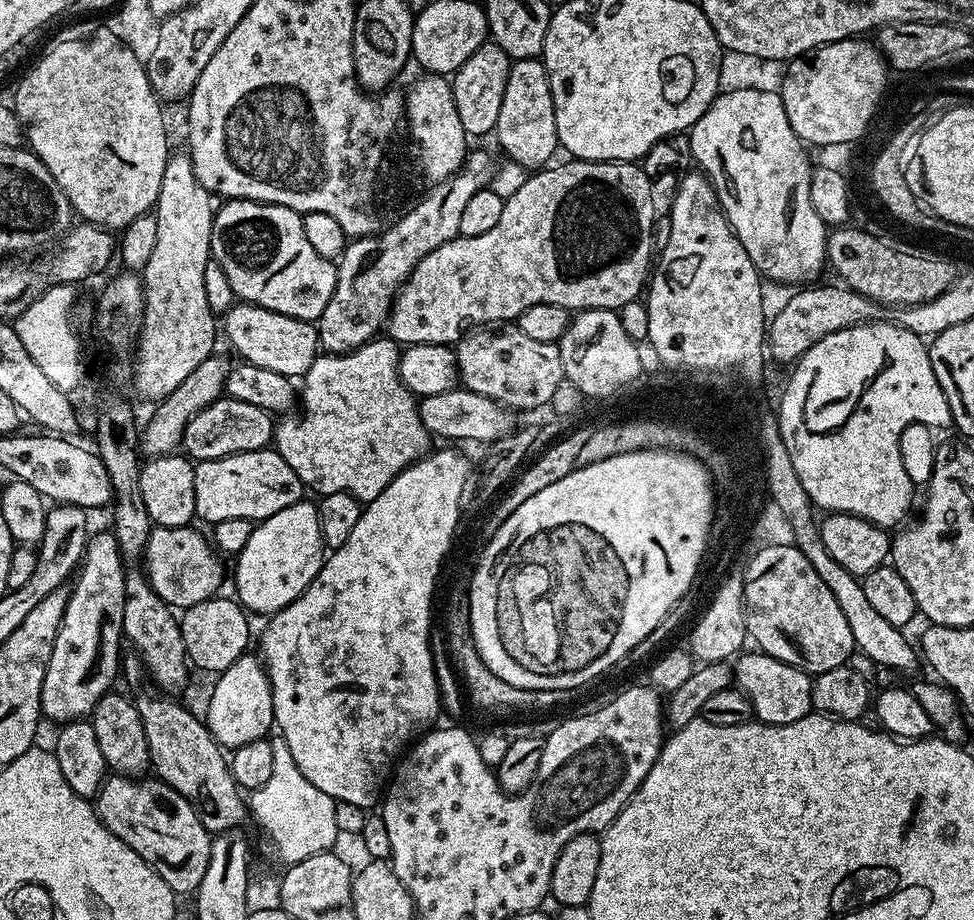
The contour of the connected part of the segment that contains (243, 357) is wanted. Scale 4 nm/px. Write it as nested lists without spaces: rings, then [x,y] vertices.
[[[237,302],[222,316],[222,336],[232,343],[241,361],[274,370],[289,378],[302,378],[310,370],[321,351],[320,333],[315,323],[290,318],[274,310]]]

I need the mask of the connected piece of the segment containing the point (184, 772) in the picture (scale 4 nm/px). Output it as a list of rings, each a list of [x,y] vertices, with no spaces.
[[[156,694],[151,700],[148,696],[135,697],[136,709],[142,718],[142,726],[146,730],[146,742],[148,743],[148,758],[150,768],[159,779],[165,784],[169,784],[174,790],[178,790],[178,794],[182,794],[182,798],[186,798],[186,802],[192,804],[192,809],[198,814],[198,818],[202,822],[202,826],[210,834],[218,832],[230,832],[241,827],[240,823],[250,816],[250,808],[240,795],[242,789],[232,777],[232,769],[230,767],[229,757],[226,755],[225,749],[221,748],[212,736],[212,731],[208,729],[207,723],[203,719],[200,720],[188,708],[183,708],[180,704],[175,704],[175,699],[169,698],[164,694]]]

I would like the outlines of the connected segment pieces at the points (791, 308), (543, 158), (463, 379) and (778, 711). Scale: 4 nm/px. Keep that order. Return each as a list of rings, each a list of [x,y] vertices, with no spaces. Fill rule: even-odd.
[[[839,283],[804,286],[796,292],[776,313],[771,313],[766,324],[766,352],[780,364],[795,365],[801,356],[810,350],[826,334],[834,334],[843,328],[853,328],[859,324],[871,324],[885,319],[885,305],[875,304],[870,298],[858,294],[853,288],[845,288]]]
[[[543,59],[512,60],[509,63],[506,94],[502,94],[495,136],[505,152],[503,155],[529,170],[545,167],[553,159],[551,156],[558,152],[560,139],[554,122],[554,98],[550,94],[550,78]]]
[[[519,326],[465,331],[454,345],[454,355],[459,383],[509,410],[551,405],[558,382],[565,380],[559,347],[522,334]]]
[[[745,651],[735,657],[734,684],[750,702],[753,717],[761,724],[789,724],[809,715],[813,711],[813,677],[801,668],[795,668],[778,658],[767,656],[765,652],[751,651]]]

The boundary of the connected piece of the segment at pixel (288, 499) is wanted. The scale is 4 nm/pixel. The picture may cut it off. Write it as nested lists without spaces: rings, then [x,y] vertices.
[[[271,447],[239,452],[217,460],[202,460],[195,469],[196,516],[204,519],[208,526],[215,526],[226,519],[265,520],[278,514],[278,510],[297,504],[306,492],[298,474],[290,470],[286,458],[279,456]]]

